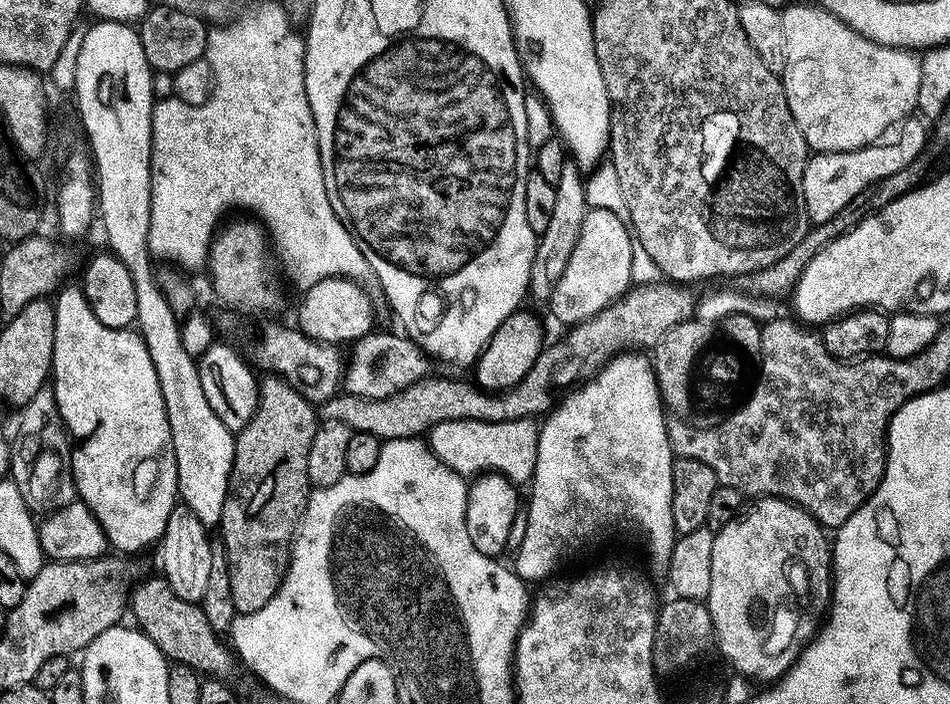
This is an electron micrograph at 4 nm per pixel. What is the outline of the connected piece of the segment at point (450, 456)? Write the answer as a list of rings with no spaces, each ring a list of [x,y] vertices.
[[[481,420],[446,422],[432,429],[430,447],[432,453],[459,476],[476,478],[481,474],[499,474],[517,486],[528,486],[536,474],[536,451],[540,440],[537,425],[534,425],[527,420],[514,424],[487,424]]]

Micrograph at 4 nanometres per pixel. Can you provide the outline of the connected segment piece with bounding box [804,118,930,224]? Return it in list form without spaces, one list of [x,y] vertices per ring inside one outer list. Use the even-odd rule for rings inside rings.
[[[909,119],[903,125],[900,140],[893,144],[881,142],[857,152],[816,154],[808,161],[804,175],[804,206],[807,219],[816,224],[828,224],[835,216],[840,216],[867,188],[875,186],[879,180],[888,180],[891,176],[907,173],[908,168],[926,152],[930,144],[930,132],[916,121]]]

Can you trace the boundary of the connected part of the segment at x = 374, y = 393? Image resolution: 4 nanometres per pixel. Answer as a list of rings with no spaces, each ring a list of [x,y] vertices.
[[[373,330],[369,336],[351,345],[350,359],[346,364],[346,392],[347,395],[371,400],[385,400],[402,390],[421,384],[429,379],[428,372],[434,367],[427,352],[409,340],[407,335],[391,336],[388,332]]]

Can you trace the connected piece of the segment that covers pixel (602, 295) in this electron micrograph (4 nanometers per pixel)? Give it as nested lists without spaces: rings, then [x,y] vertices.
[[[591,209],[582,222],[569,265],[552,292],[550,307],[553,314],[567,326],[575,326],[594,319],[623,300],[634,284],[631,276],[633,243],[634,236],[625,217],[610,210]]]

